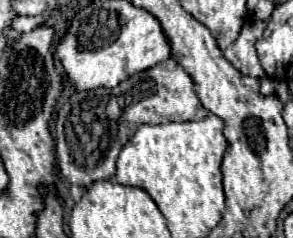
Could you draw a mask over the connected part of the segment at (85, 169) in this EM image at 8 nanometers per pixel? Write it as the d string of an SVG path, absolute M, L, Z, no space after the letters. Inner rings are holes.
M170 57L138 75L128 77L116 89L96 89L74 93L60 109L56 119L56 161L62 177L70 185L88 187L96 181L112 179L116 171L116 159L126 141L134 131L148 123L172 123L172 121L198 121L204 119L208 111L198 101L192 79L186 71ZM122 89L122 91L120 91ZM120 97L120 117L110 117L106 107L110 99Z

